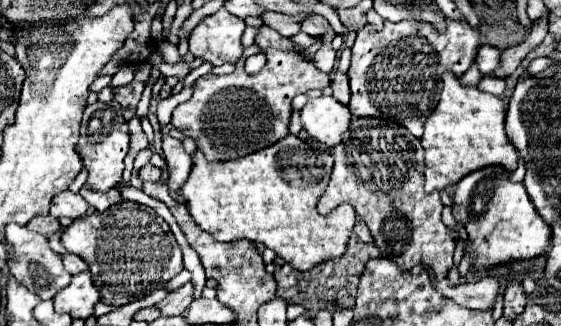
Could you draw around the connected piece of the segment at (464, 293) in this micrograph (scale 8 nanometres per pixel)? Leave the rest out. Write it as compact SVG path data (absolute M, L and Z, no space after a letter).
M429 271L429 276L437 291L469 309L493 309L495 299L499 295L499 279L495 277L483 277L477 283L453 287L448 278L438 281L432 271Z

